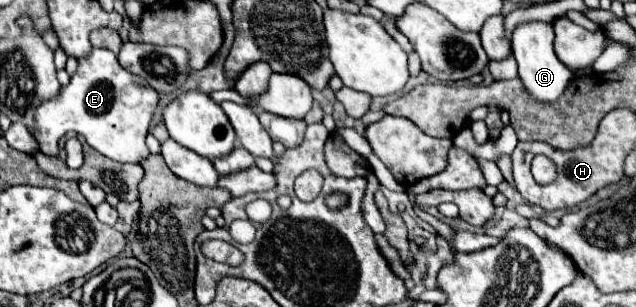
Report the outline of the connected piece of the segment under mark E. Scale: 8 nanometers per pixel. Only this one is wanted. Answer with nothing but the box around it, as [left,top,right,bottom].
[36,49,158,165]

